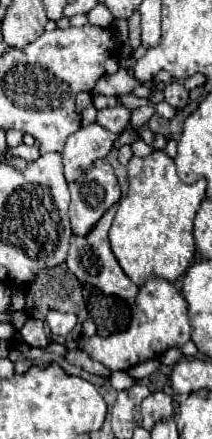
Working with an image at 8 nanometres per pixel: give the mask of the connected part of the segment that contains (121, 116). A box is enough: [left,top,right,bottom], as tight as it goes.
[96,105,130,133]

